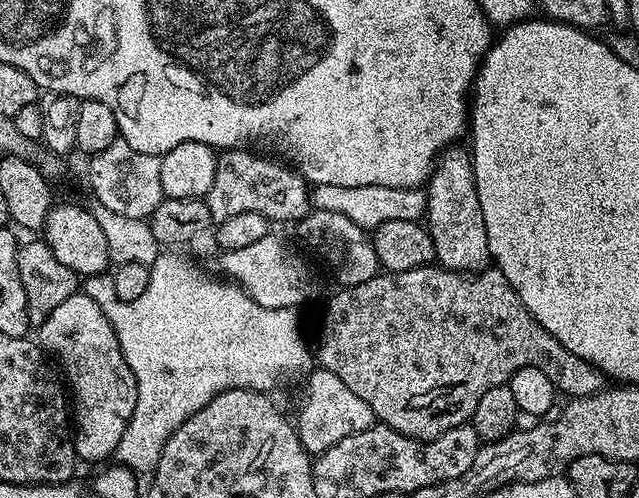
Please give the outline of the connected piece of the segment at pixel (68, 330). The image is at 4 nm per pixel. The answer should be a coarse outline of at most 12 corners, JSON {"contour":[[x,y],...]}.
{"contour":[[84,297],[36,328],[61,362],[78,460],[114,454],[137,382]]}

